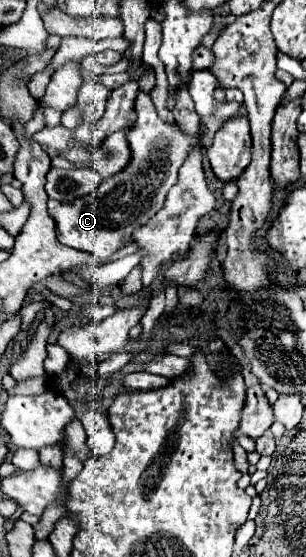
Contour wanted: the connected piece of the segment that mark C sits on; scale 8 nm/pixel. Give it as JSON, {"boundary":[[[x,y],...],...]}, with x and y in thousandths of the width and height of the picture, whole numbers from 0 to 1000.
{"boundary":[[[454,165],[441,197],[454,212],[415,241],[428,294],[415,294],[402,309],[337,323],[297,352],[271,352],[239,363],[160,359],[160,388],[180,395],[186,431],[199,438],[324,460],[324,431],[337,431],[337,460],[350,460],[350,452],[376,452],[422,438],[428,417],[533,373],[546,345],[578,327],[578,309],[618,280],[637,248],[611,244],[585,223],[520,212],[493,172],[474,165]]]}

